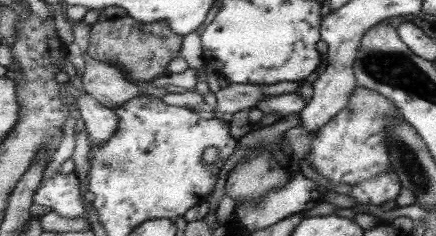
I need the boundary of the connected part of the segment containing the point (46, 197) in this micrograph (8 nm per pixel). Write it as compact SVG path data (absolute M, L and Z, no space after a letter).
M57 173L43 182L36 193L35 203L51 207L51 211L61 213L70 219L87 219L87 209L83 203L81 180L77 173Z

